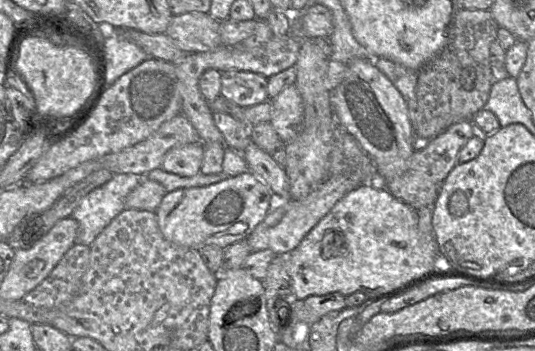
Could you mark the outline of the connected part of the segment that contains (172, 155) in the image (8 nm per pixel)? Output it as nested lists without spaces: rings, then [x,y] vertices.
[[[202,142],[177,146],[165,154],[161,168],[179,176],[191,177],[200,173],[203,155]]]

